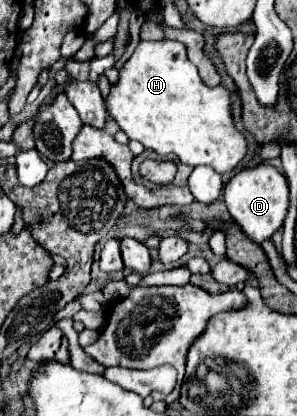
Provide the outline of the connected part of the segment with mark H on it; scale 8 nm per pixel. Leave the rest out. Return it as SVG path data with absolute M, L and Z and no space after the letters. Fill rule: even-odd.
M141 41L119 71L119 83L111 87L105 103L109 117L117 121L129 139L137 139L159 155L175 155L185 165L209 165L217 173L225 175L233 171L247 155L247 139L233 123L229 89L223 83L217 87L205 85L197 73L197 67L187 59L185 45L179 41Z

